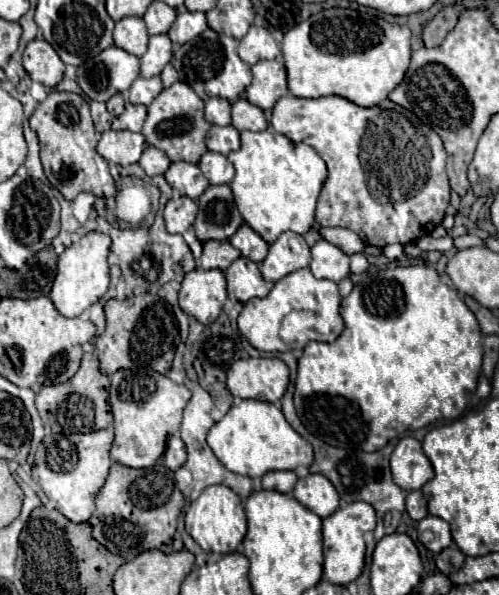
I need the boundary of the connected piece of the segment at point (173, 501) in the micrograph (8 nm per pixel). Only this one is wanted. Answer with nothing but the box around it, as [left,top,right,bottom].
[93,463,185,561]

